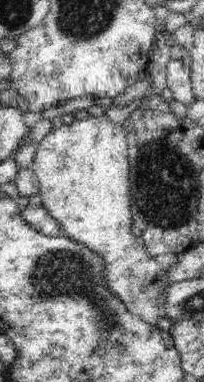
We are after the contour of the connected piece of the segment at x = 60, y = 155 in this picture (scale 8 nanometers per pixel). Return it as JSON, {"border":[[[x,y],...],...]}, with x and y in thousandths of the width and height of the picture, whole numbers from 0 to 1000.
{"border":[[[397,298],[348,325],[309,325],[211,364],[172,398],[162,453],[196,479],[206,539],[279,579],[309,618],[480,662],[510,683],[510,733],[534,762],[608,793],[632,819],[760,853],[784,835],[765,788],[824,738],[824,699],[873,681],[873,665],[819,662],[740,673],[716,662],[696,623],[657,599],[627,382],[603,327],[559,327],[520,301],[446,306]]]}

